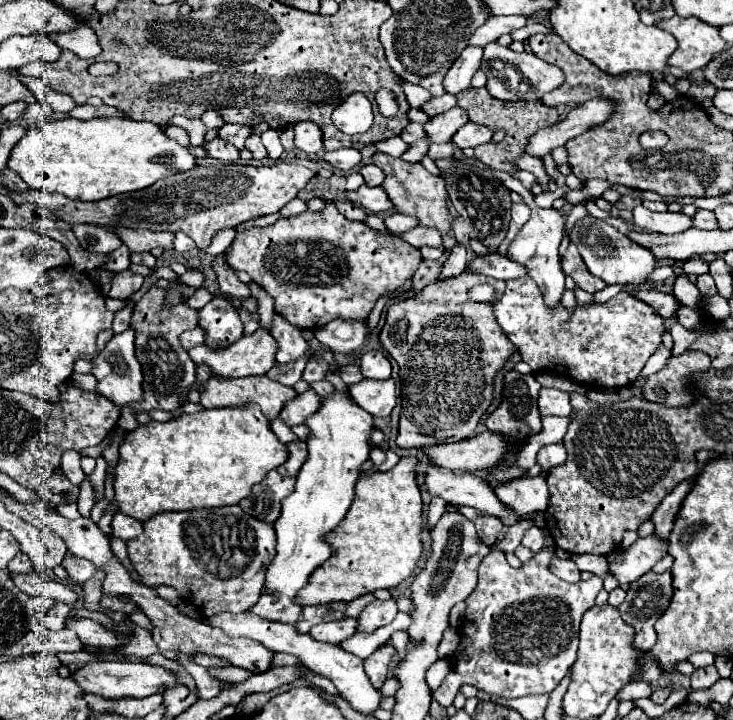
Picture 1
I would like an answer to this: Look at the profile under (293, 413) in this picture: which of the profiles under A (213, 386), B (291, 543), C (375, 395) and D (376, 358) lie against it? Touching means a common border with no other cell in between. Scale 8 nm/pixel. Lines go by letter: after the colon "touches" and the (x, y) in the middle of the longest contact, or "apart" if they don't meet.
A: touches (286, 403)
B: touches (315, 412)
C: apart
D: apart

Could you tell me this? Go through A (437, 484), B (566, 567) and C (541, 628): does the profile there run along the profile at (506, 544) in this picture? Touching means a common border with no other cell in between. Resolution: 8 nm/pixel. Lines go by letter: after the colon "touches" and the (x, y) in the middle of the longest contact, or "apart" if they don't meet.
A: touches (514, 523)
B: apart
C: touches (499, 550)

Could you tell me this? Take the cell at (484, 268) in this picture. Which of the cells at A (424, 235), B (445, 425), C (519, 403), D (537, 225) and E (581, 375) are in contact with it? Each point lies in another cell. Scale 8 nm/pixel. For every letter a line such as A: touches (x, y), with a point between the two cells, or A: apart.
A: apart
B: touches (479, 273)
C: apart
D: touches (518, 262)
E: touches (516, 278)

